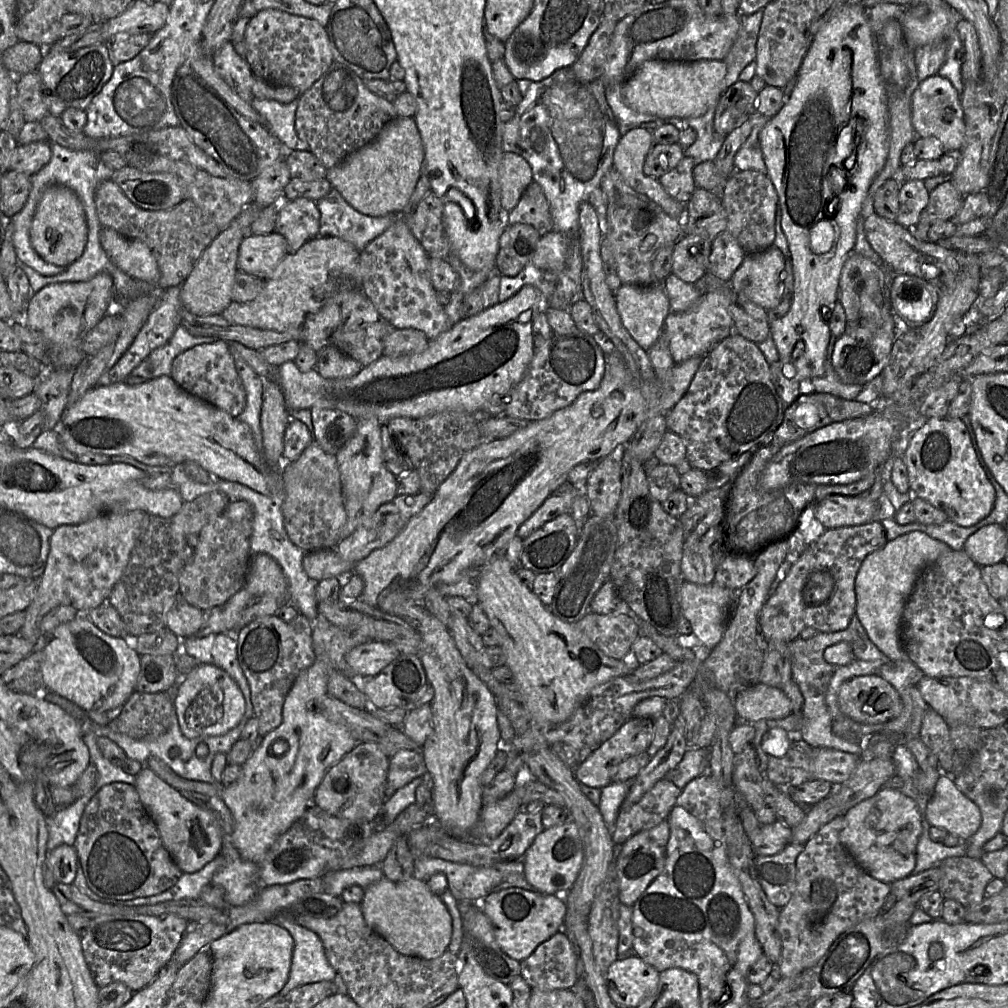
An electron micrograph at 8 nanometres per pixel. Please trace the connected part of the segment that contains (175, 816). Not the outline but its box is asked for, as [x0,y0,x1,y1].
[135,766,223,873]

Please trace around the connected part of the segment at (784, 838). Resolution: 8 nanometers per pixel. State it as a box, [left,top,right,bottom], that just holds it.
[752,821,792,856]

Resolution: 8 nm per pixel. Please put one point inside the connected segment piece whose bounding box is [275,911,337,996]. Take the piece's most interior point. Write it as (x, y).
(309, 964)

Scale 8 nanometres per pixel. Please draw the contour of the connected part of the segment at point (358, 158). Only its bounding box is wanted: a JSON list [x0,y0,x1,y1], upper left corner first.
[326,118,424,216]

